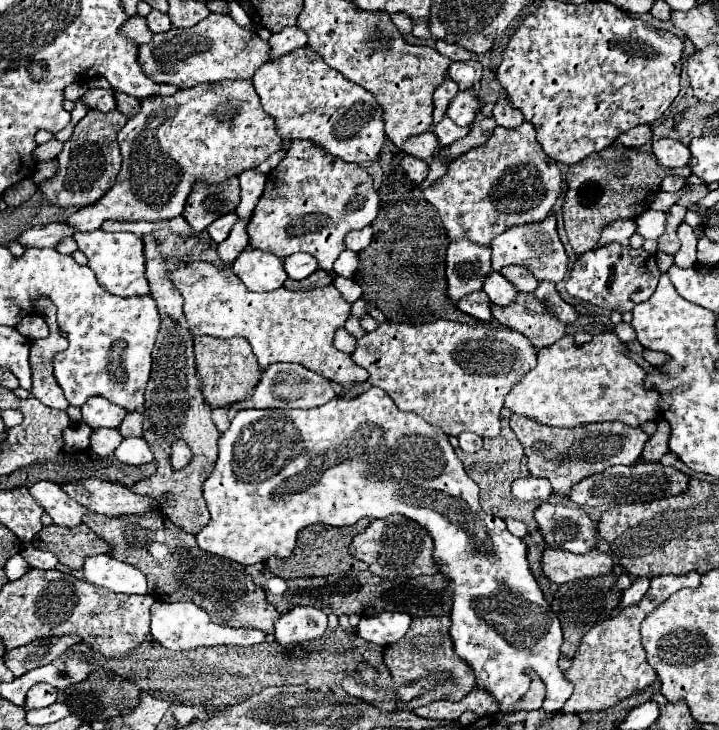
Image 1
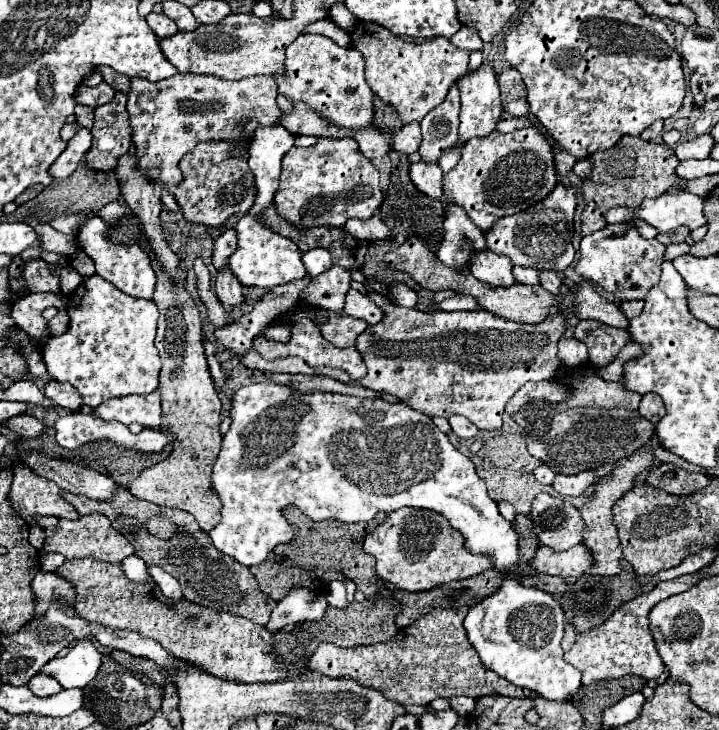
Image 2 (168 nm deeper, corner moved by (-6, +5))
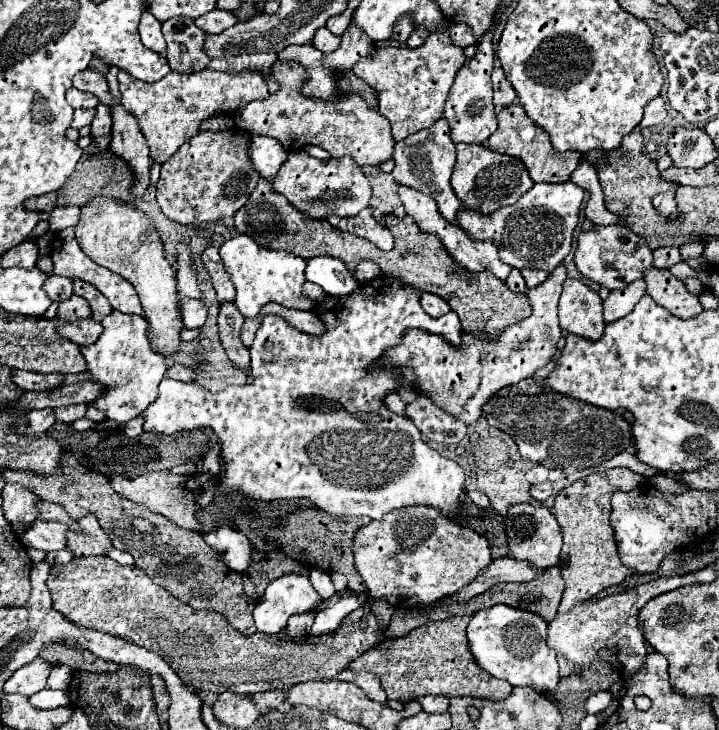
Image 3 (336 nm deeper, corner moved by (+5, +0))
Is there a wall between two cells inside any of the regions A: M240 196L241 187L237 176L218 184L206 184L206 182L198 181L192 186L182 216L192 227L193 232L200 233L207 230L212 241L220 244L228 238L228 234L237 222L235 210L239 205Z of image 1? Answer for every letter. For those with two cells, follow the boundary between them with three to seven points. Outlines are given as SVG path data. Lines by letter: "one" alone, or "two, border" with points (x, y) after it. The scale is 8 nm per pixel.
A: two, border (234, 212), (227, 212), (220, 216), (207, 229)

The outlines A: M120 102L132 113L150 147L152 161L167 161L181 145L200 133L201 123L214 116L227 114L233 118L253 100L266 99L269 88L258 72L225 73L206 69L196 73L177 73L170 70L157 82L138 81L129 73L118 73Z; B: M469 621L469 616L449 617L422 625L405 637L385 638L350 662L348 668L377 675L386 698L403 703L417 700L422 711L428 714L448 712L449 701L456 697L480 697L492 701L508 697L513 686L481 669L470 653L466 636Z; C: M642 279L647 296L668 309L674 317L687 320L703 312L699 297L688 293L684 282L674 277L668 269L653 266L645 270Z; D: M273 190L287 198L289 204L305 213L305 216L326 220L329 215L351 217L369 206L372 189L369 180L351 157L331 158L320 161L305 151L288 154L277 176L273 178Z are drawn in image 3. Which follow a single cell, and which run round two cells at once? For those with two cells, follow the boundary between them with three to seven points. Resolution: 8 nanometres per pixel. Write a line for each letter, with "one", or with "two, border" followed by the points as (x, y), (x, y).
A: one
B: two, border (415, 699), (424, 694), (442, 695), (450, 699)
C: one
D: one

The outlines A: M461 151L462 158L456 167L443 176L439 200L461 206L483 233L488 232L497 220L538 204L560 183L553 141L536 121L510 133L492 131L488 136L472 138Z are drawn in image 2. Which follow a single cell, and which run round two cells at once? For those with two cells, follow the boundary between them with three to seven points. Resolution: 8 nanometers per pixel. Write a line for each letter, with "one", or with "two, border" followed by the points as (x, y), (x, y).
A: one

